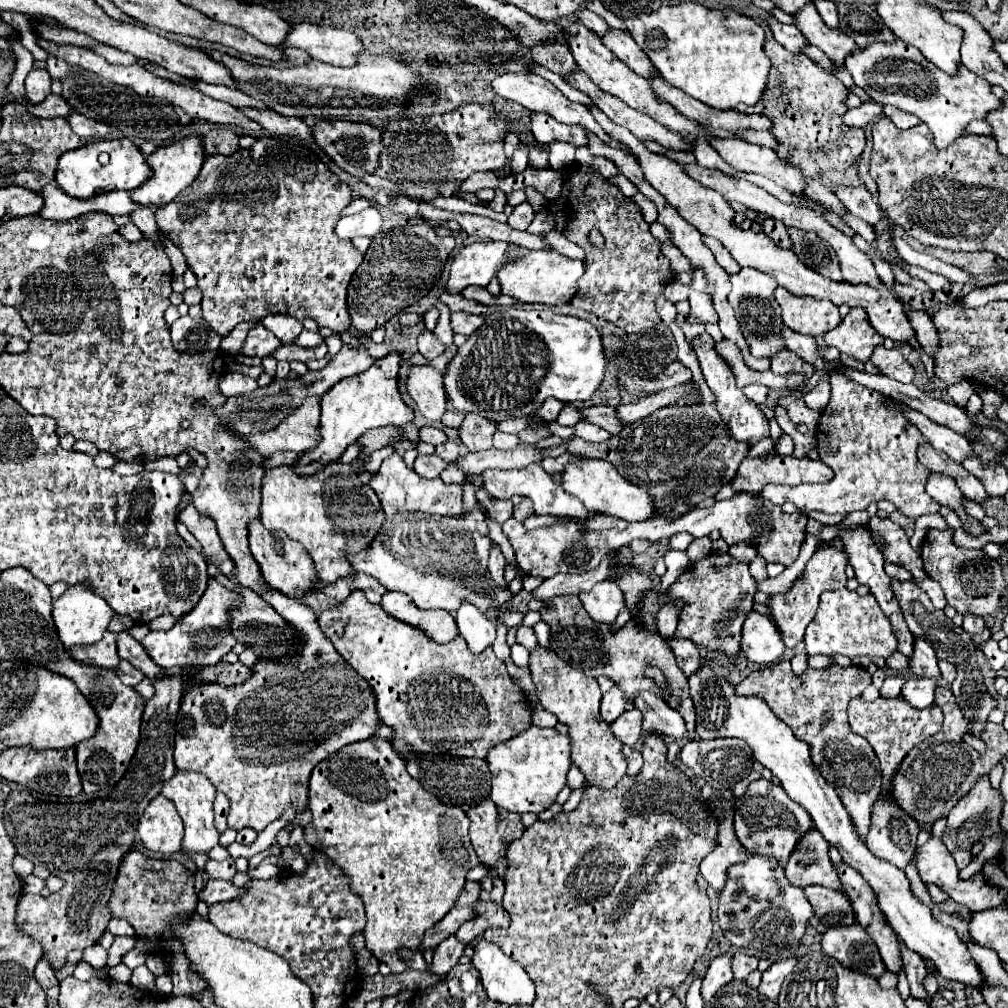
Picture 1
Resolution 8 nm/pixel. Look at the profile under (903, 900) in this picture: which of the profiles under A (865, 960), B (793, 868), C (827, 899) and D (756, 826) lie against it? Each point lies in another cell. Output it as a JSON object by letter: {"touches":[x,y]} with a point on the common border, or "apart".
{"A":"apart","B":{"touches":[823,837]},"C":"apart","D":{"touches":[799,804]}}

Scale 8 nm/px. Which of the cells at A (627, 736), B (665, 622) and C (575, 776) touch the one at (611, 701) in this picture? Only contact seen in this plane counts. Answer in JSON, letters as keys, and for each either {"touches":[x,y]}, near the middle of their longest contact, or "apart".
{"A":{"touches":[620,714]},"B":"apart","C":"apart"}

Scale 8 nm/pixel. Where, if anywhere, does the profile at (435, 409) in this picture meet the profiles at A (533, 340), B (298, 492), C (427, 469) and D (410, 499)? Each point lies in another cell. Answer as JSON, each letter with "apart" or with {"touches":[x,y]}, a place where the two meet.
{"A":{"touches":[444,391]},"B":"apart","C":"apart","D":"apart"}

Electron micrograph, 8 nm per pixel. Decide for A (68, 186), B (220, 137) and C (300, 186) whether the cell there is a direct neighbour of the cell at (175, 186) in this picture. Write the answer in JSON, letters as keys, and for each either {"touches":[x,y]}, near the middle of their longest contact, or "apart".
{"A":{"touches":[148,178]},"B":{"touches":[203,147]},"C":{"touches":[185,187]}}

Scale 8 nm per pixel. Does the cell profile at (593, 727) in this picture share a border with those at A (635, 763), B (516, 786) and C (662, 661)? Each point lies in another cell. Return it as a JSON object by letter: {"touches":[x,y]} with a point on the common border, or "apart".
{"A":{"touches":[624,759]},"B":{"touches":[571,748]},"C":{"touches":[570,664]}}

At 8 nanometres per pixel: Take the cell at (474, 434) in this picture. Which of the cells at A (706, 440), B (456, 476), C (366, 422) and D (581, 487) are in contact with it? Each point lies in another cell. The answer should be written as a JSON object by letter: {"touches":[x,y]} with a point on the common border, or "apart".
{"A":{"touches":[479,451]},"B":"apart","C":"apart","D":"apart"}

